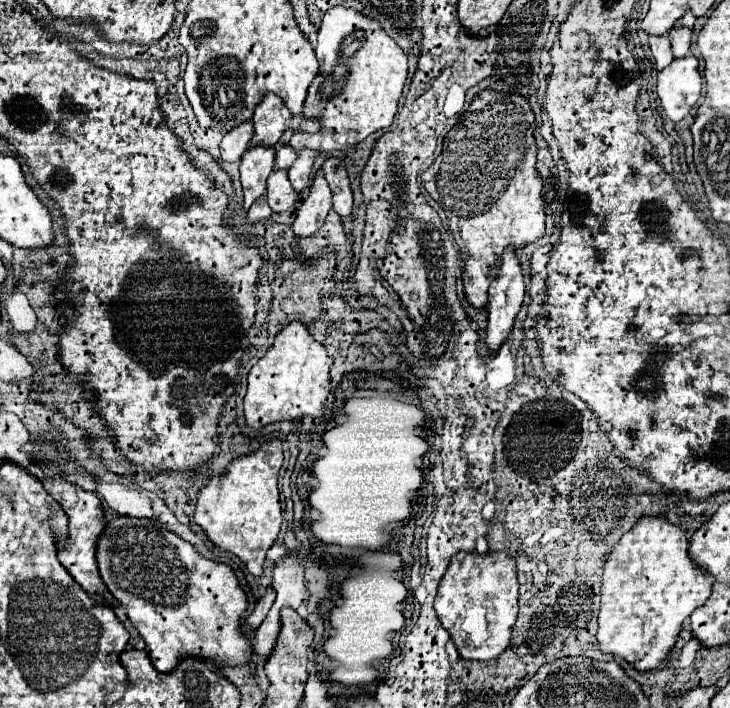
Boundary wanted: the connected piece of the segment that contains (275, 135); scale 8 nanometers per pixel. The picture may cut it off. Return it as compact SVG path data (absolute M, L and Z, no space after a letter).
M270 94L264 96L264 100L256 106L254 110L254 136L250 140L250 146L274 146L278 142L278 138L284 134L284 130L292 128L292 130L300 130L300 132L318 132L320 130L320 122L306 118L304 114L300 116L292 116L288 112L288 108L284 106L284 102L276 96Z

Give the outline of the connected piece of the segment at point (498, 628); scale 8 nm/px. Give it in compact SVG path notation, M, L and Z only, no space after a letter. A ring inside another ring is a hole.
M458 552L440 580L434 608L442 626L450 632L460 658L494 660L510 644L518 614L516 560L506 552Z

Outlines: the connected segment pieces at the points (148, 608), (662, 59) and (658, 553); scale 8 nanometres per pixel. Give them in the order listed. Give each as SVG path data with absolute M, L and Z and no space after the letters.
M130 516L108 520L108 526L98 540L96 556L106 588L128 610L128 618L144 638L150 660L158 672L172 672L184 656L196 656L220 668L238 668L252 662L252 644L240 630L240 618L248 608L248 602L230 566L202 558L192 544L180 540L180 536L168 532L162 524Z
M650 36L650 48L652 48L652 54L654 54L658 70L666 68L674 60L668 36Z
M642 516L612 548L602 572L598 642L606 654L628 660L638 672L662 668L678 640L682 622L712 592L714 576L688 556L688 536L680 526L658 516Z

